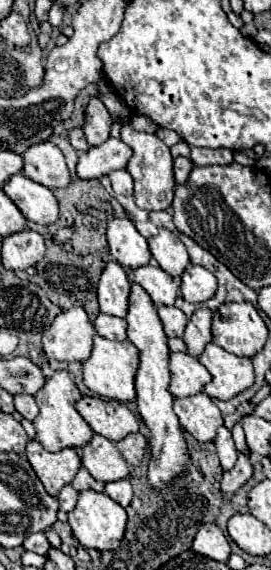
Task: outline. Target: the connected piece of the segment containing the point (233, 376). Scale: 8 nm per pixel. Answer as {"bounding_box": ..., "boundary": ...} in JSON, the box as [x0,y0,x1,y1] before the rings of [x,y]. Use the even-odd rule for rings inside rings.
{"bounding_box":[197,343,255,401],"boundary":[[[207,343],[205,351],[197,359],[209,369],[213,377],[213,381],[203,387],[209,397],[227,401],[249,389],[255,381],[249,357],[237,357],[233,353],[227,353],[215,343]]]}

